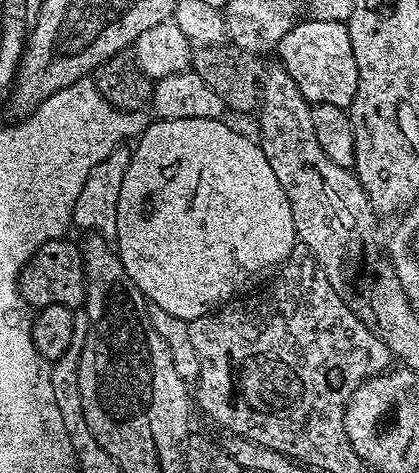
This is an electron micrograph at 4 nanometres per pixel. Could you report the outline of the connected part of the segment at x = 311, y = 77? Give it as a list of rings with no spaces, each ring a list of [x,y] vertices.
[[[309,18],[303,22],[298,27],[300,39],[287,37],[281,40],[278,46],[279,62],[290,73],[290,77],[294,77],[298,89],[302,89],[302,97],[306,97],[308,103],[351,108],[358,93],[358,65],[350,45],[348,24]]]

